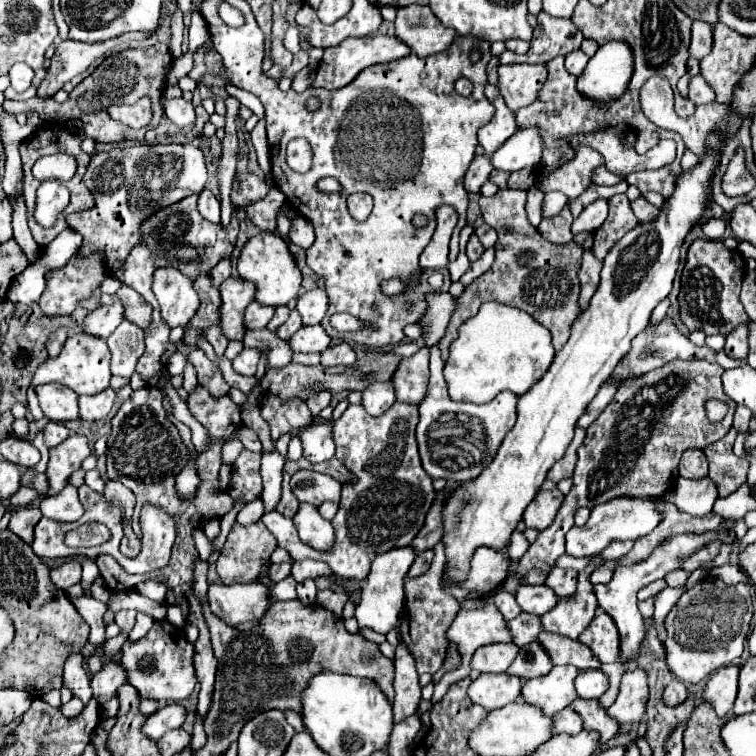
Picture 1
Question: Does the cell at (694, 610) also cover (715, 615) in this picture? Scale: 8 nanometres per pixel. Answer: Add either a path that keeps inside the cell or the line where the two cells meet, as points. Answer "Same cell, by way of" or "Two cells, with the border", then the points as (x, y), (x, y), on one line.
Same cell, by way of (708, 610)

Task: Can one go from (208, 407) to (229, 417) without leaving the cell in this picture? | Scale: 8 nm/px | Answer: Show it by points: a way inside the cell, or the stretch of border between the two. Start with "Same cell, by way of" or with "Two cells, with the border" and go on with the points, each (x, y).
Same cell, by way of (220, 409)

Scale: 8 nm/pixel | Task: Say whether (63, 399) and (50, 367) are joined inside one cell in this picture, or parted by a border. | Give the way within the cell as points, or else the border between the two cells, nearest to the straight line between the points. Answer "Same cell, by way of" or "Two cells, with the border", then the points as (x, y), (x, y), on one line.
Two cells, with the border (45, 417), (34, 391), (35, 386), (59, 383), (60, 385), (68, 386), (68, 389), (73, 390), (75, 394), (79, 394)

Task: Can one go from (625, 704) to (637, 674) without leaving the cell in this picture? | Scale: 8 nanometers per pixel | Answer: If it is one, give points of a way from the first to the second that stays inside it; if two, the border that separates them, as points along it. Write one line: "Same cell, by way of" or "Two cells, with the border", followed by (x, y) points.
Same cell, by way of (632, 697)

